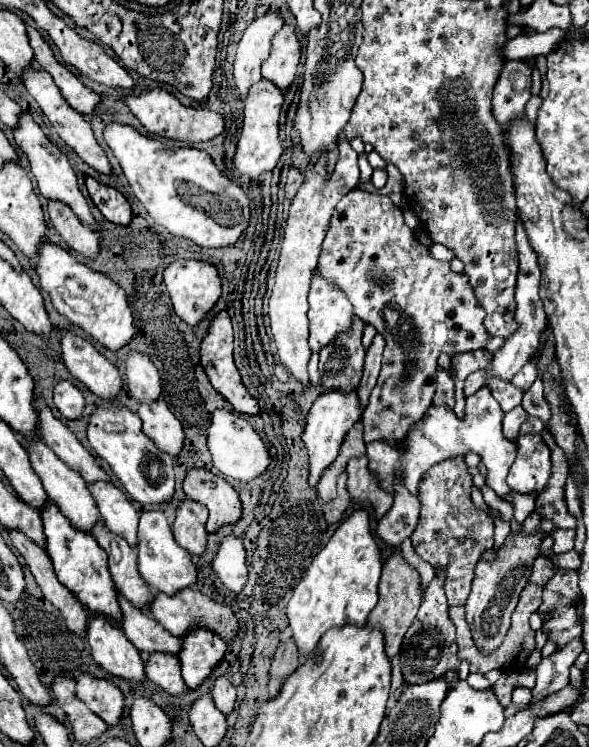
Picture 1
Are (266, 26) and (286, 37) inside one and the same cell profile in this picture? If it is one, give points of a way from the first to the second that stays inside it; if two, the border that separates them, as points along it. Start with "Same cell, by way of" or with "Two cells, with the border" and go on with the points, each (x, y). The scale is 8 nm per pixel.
Two cells, with the border (263, 78), (261, 68), (269, 57), (272, 39), (285, 24)

